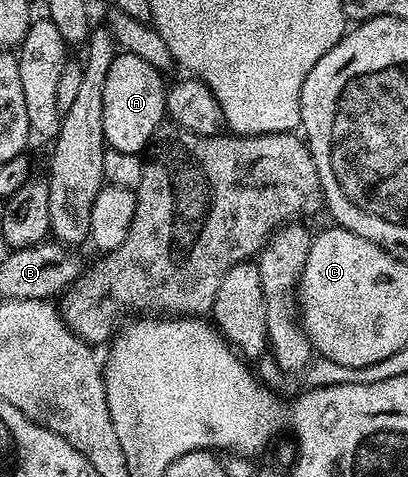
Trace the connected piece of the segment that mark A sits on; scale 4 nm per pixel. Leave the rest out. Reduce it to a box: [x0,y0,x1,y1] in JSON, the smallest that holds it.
[103,52,167,154]

